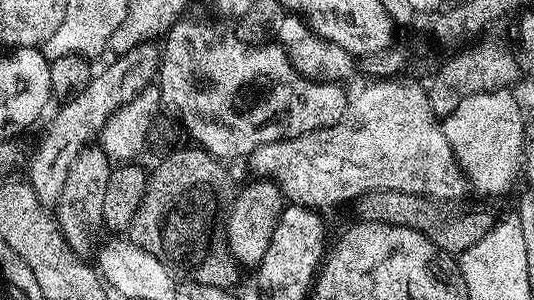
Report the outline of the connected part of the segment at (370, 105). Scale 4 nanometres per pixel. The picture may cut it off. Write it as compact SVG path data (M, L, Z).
M384 77L379 81L368 81L361 91L352 91L348 96L348 108L344 114L344 119L338 121L329 127L323 127L310 133L302 133L293 139L283 139L270 145L262 145L254 149L250 156L252 162L252 175L256 177L269 177L273 182L280 186L280 192L284 195L289 204L302 207L311 207L313 209L325 209L324 207L336 207L339 203L348 203L359 200L361 195L368 195L372 191L397 191L398 193L414 193L427 199L454 199L463 200L468 189L470 191L470 182L465 175L460 162L456 159L454 149L450 149L450 141L446 141L443 126L438 122L438 116L430 109L427 90L416 83L399 83L401 80L396 77Z

